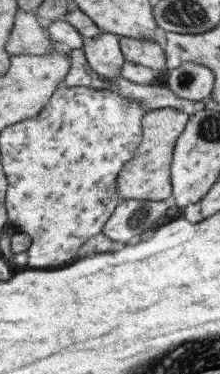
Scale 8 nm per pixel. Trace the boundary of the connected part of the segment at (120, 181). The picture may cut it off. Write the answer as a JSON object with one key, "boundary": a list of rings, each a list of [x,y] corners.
{"boundary":[[[173,108],[147,110],[141,119],[141,138],[135,149],[135,155],[127,161],[116,178],[116,185],[121,199],[139,199],[163,201],[171,195],[169,167],[175,139],[184,129],[188,115]]]}

